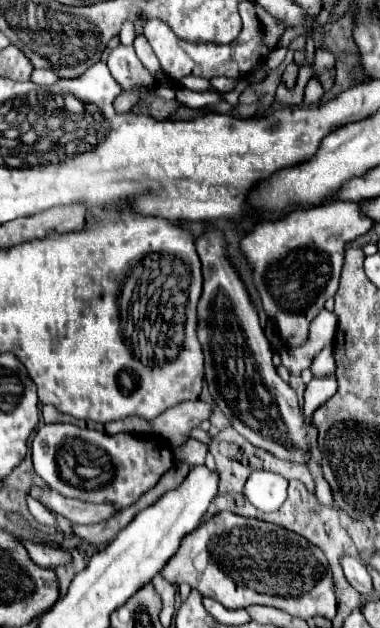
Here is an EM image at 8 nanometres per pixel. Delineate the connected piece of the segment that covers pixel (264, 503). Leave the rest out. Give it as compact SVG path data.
M255 470L245 482L245 498L263 512L273 512L281 502L285 502L289 482L275 472Z

